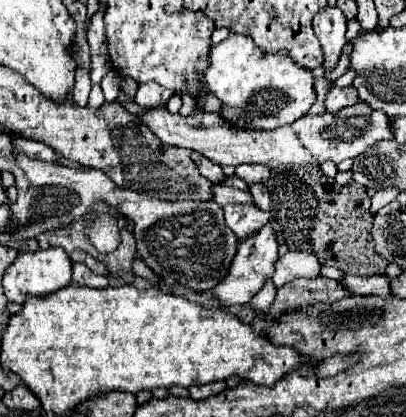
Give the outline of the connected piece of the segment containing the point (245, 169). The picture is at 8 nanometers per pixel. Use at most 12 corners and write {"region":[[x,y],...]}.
{"region":[[240,164],[236,176],[246,184],[266,182],[270,170],[262,164]]}

